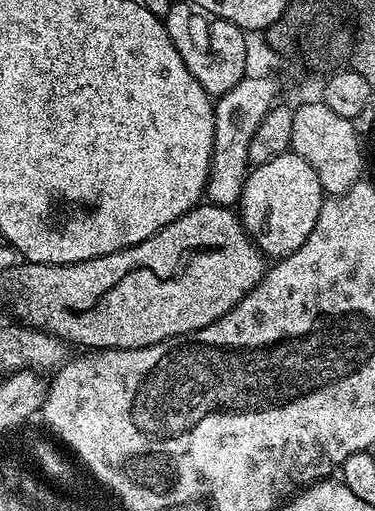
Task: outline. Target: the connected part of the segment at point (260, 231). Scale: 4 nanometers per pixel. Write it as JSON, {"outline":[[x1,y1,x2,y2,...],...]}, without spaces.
{"outline":[[288,153,248,170,237,214,264,256,278,261,297,253,297,249,305,245,305,237,309,237,309,233,313,233,313,225,317,225,324,198,325,192,321,181,317,181,317,173,313,173,313,165,300,155]]}

